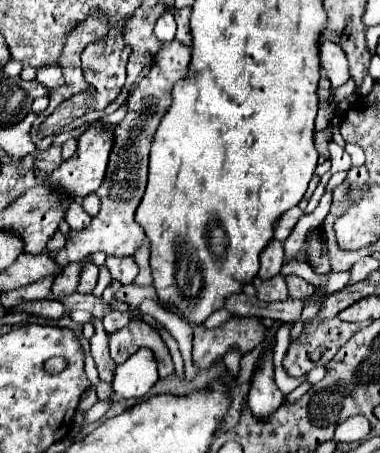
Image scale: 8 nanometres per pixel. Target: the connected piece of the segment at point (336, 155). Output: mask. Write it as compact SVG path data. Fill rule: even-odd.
M332 141L328 145L328 149L330 149L330 159L332 159L332 169L326 175L332 177L338 171L348 171L350 169L350 155L344 151L344 147L340 147Z

